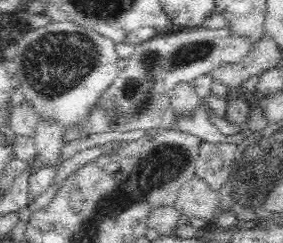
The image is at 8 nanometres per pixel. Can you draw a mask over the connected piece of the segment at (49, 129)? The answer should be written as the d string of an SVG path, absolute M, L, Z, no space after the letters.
M38 119L34 130L35 159L44 165L58 165L60 163L60 151L63 131L55 121Z

